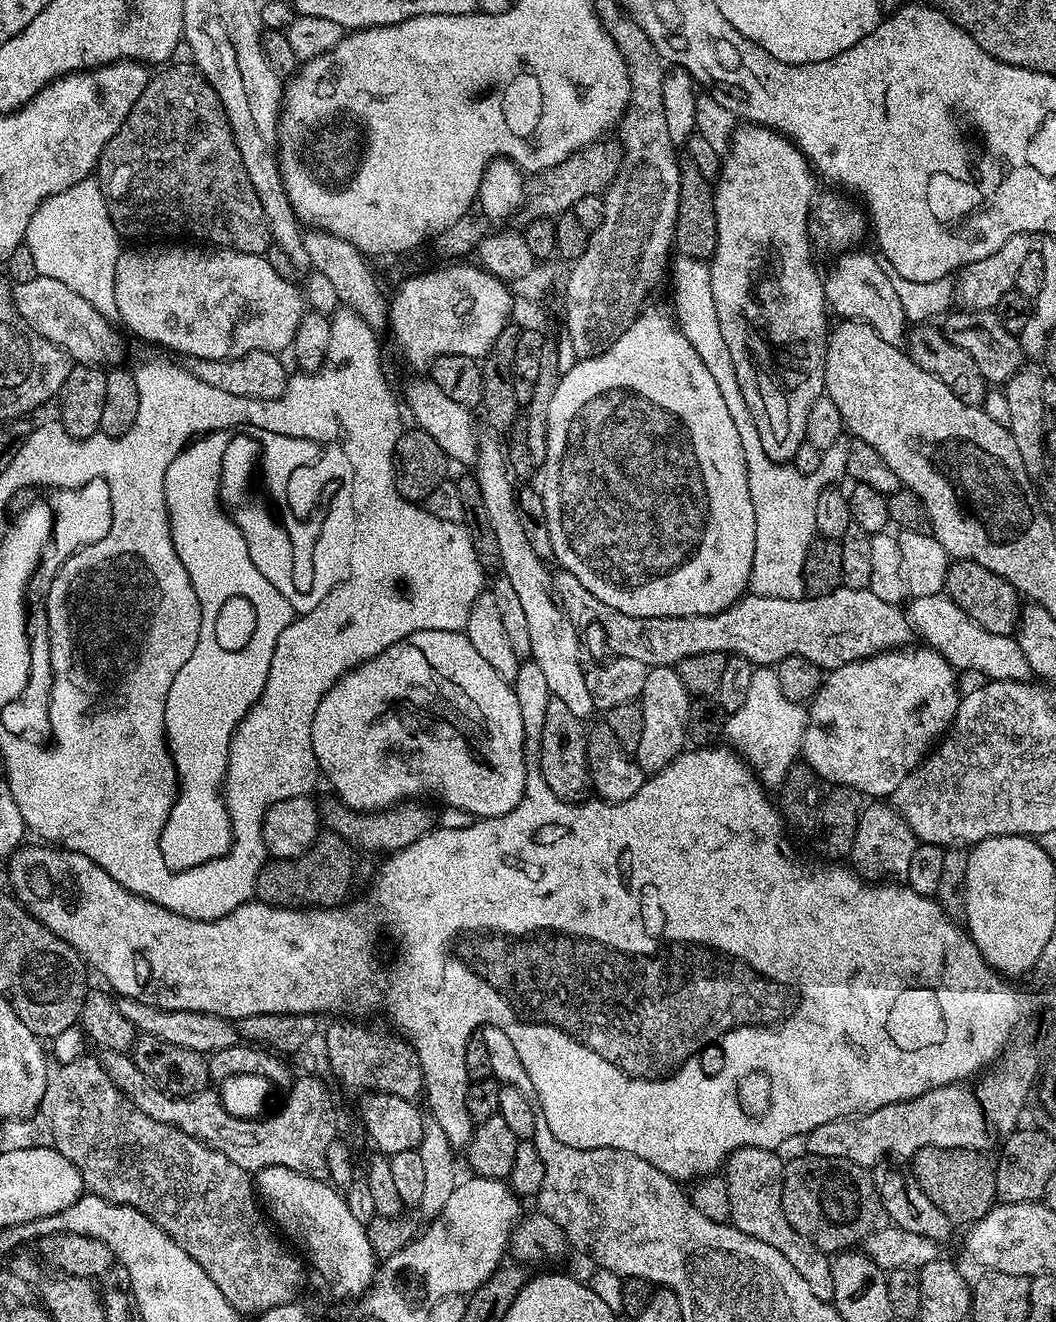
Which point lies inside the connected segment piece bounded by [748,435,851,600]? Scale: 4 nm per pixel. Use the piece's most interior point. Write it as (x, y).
(787, 523)

